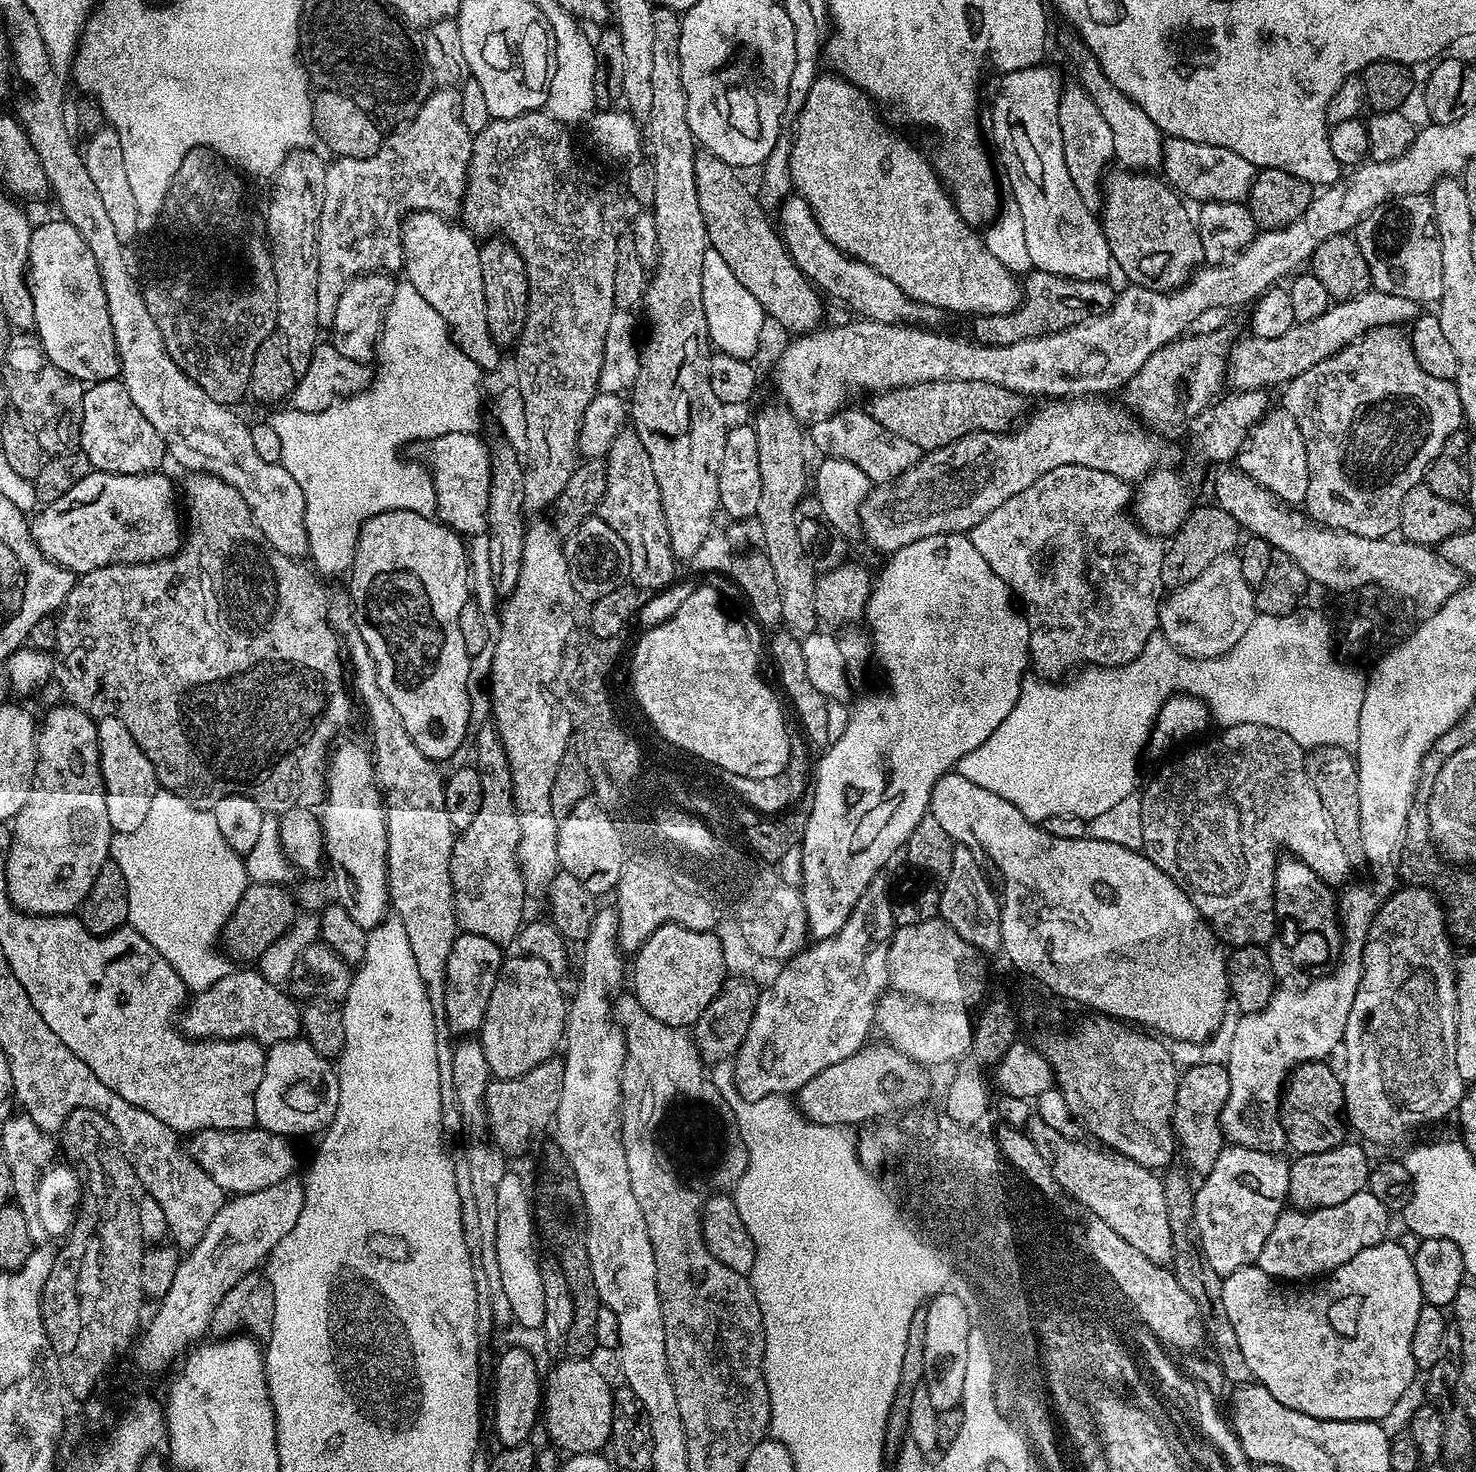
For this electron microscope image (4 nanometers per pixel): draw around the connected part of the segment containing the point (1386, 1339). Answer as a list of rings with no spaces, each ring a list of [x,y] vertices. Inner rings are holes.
[[[1385,1238],[1382,1243],[1354,1254],[1354,1258],[1338,1266],[1334,1274],[1304,1286],[1309,1288],[1304,1288],[1301,1292],[1296,1289],[1299,1287],[1295,1283],[1281,1282],[1267,1276],[1255,1264],[1248,1264],[1245,1268],[1234,1270],[1234,1274],[1223,1277],[1222,1303],[1226,1305],[1226,1315],[1230,1317],[1230,1326],[1234,1326],[1234,1334],[1238,1334],[1238,1346],[1242,1346],[1242,1354],[1246,1357],[1246,1363],[1250,1365],[1255,1383],[1266,1386],[1266,1390],[1270,1390],[1270,1394],[1274,1394],[1274,1398],[1278,1398],[1282,1406],[1290,1406],[1290,1410],[1298,1410],[1314,1418],[1383,1421],[1385,1419],[1383,1416],[1388,1416],[1395,1410],[1396,1403],[1403,1398],[1404,1391],[1411,1386],[1412,1379],[1418,1375],[1414,1354],[1410,1354],[1410,1338],[1414,1338],[1414,1325],[1418,1322],[1418,1310],[1424,1304],[1424,1295],[1418,1286],[1418,1274],[1414,1270],[1412,1258],[1413,1256],[1408,1254],[1395,1239]]]

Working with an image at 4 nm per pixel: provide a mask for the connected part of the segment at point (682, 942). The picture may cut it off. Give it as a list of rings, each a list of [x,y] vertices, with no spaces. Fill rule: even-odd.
[[[663,924],[634,954],[636,965],[630,968],[631,991],[634,993],[636,1001],[646,1010],[646,1014],[651,1014],[653,1018],[658,1018],[666,1026],[687,1029],[695,1025],[696,1019],[704,1013],[706,1006],[717,996],[721,988],[718,982],[724,982],[726,971],[724,969],[722,942],[717,936],[715,938],[704,938],[704,932],[683,928],[677,924]]]

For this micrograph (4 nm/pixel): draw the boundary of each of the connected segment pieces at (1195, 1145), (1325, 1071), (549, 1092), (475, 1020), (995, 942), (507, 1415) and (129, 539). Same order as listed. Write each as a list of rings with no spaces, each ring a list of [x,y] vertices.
[[[1196,1064],[1179,1073],[1176,1081],[1176,1105],[1172,1115],[1172,1126],[1176,1129],[1176,1139],[1182,1156],[1188,1159],[1188,1164],[1199,1174],[1206,1174],[1218,1162],[1218,1154],[1225,1148],[1226,1141],[1220,1129],[1222,1106],[1226,1106],[1226,1098],[1230,1094],[1230,1078],[1227,1067],[1220,1064]]]
[[[1322,1060],[1298,1065],[1282,1093],[1284,1138],[1296,1156],[1322,1154],[1322,1150],[1334,1150],[1345,1143],[1344,1082],[1330,1065]]]
[[[553,1058],[534,1066],[526,1074],[518,1078],[505,1080],[492,1079],[486,1086],[484,1111],[488,1113],[488,1130],[490,1139],[501,1152],[524,1152],[528,1143],[543,1130],[551,1125],[556,1118],[558,1102],[562,1098],[562,1074],[564,1061]]]
[[[460,932],[457,935],[450,950],[450,958],[446,962],[444,983],[442,1016],[443,1019],[448,1019],[449,1033],[457,1032],[457,1037],[460,1038],[479,1033],[486,1014],[486,1006],[490,1002],[490,994],[494,990],[494,982],[500,973],[500,965],[506,959],[505,953],[500,952],[503,952],[501,945],[490,942],[490,938],[482,938],[469,932]]]
[[[957,843],[953,847],[952,869],[940,888],[939,919],[947,922],[967,944],[973,944],[981,953],[999,953],[1000,901],[997,893],[992,893],[992,888],[988,885],[975,855],[977,856],[977,853],[967,844]]]
[[[508,1348],[496,1360],[496,1381],[492,1384],[492,1428],[503,1447],[523,1444],[529,1439],[532,1427],[537,1427],[542,1406],[542,1372],[536,1369],[536,1360],[524,1348]]]
[[[89,472],[78,486],[70,486],[62,498],[43,505],[40,511],[44,512],[37,511],[31,517],[32,537],[38,550],[73,574],[111,564],[145,564],[176,555],[182,547],[182,516],[176,513],[178,488],[162,473]]]

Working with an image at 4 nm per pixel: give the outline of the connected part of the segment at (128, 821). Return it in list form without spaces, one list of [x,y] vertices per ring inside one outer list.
[[[99,717],[96,720],[96,733],[100,751],[100,773],[104,779],[106,794],[106,814],[110,817],[113,833],[138,830],[154,802],[154,794],[158,791],[154,766],[150,766],[150,758],[142,754],[130,730],[126,730],[126,726],[118,722],[118,718]]]

